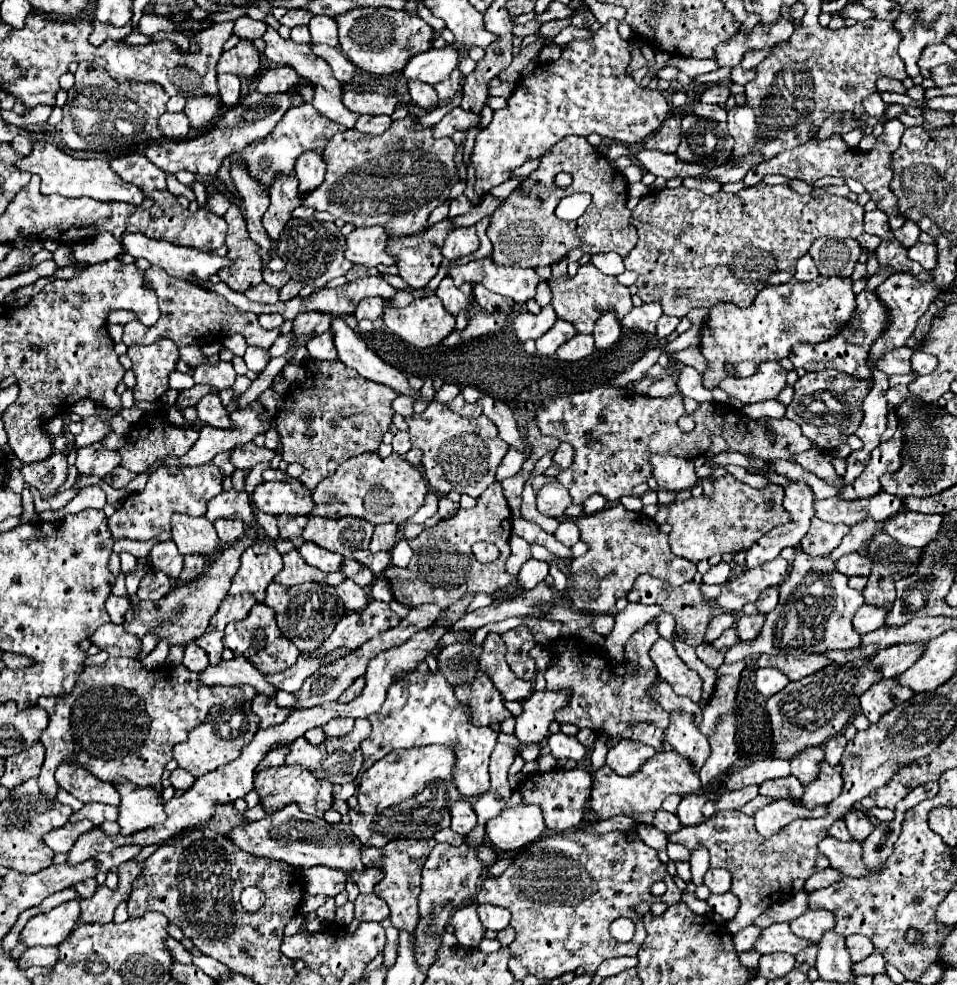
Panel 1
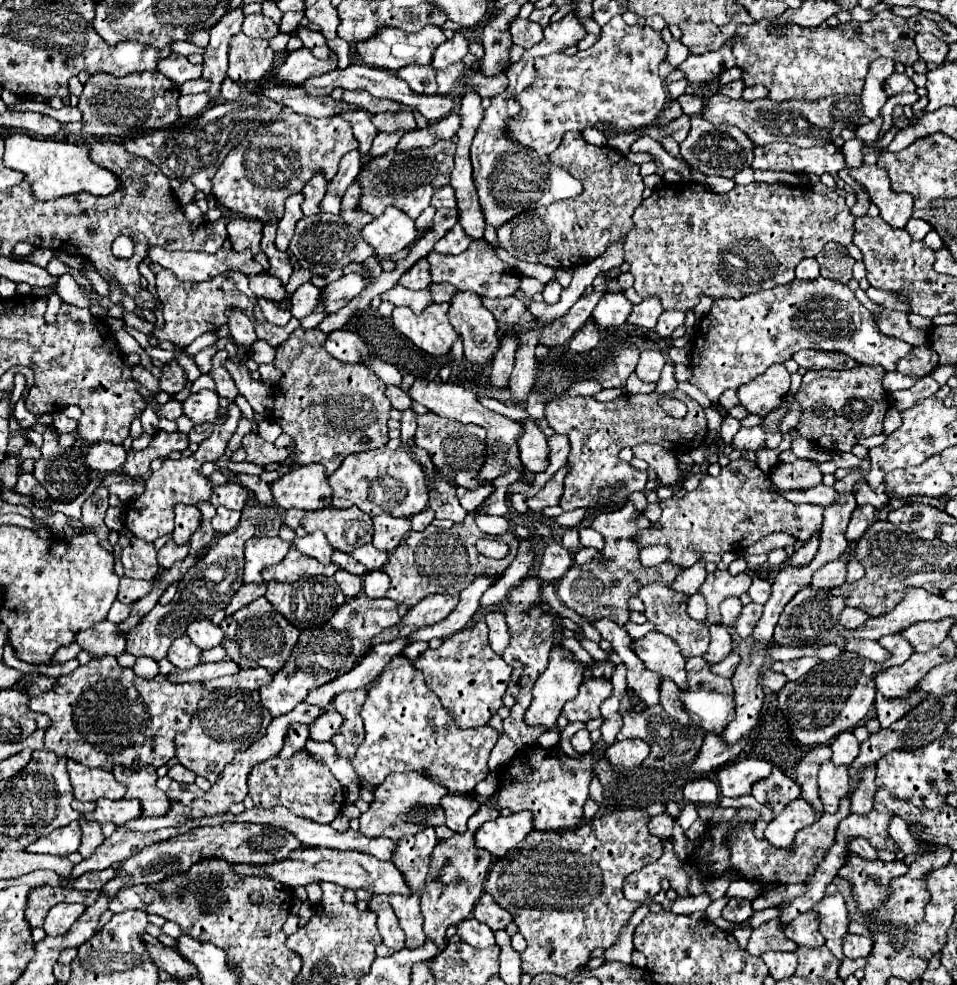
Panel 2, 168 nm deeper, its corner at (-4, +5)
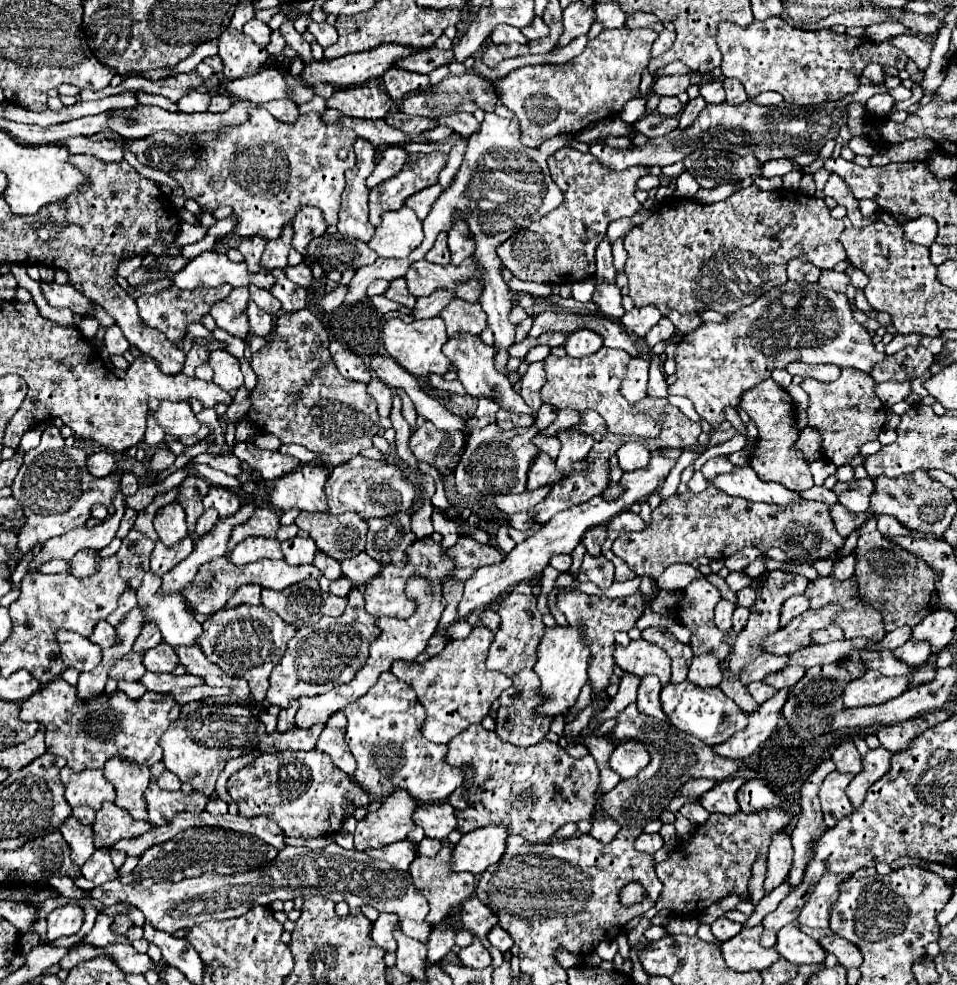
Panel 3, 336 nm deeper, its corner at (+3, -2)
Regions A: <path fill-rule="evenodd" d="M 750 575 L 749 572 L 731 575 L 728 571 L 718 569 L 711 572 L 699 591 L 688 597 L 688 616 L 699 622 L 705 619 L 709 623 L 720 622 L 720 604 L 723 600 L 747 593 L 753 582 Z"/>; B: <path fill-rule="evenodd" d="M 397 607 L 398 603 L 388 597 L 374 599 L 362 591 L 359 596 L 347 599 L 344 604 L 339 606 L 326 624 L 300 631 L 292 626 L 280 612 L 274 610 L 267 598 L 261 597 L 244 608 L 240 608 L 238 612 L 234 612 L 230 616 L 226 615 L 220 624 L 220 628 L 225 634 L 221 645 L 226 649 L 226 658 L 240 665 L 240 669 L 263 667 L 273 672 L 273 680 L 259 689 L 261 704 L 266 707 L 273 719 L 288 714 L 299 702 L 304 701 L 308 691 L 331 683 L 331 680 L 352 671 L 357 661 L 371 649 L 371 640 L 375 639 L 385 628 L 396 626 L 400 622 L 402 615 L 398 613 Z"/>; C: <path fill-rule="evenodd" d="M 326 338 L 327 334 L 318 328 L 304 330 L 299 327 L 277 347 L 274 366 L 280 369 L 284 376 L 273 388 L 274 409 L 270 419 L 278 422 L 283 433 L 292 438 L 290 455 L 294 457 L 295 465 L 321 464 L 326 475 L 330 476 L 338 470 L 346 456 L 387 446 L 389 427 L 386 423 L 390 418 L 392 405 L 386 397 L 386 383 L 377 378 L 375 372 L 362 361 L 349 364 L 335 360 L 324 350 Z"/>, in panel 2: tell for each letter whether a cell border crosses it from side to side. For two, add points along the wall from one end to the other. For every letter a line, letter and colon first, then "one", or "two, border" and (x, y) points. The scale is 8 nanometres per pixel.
A: two, border (698, 591), (704, 596), (707, 606), (707, 618)
B: two, border (301, 631), (296, 637), (296, 642), (288, 658), (273, 673)
C: one

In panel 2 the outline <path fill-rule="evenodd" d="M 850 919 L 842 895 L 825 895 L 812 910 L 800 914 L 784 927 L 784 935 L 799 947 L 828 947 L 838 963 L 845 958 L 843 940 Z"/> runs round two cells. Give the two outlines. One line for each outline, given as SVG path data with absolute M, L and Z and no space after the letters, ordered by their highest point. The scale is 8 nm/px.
M838 893L825 895L813 906L812 911L819 916L819 932L825 938L825 946L836 957L836 961L841 963L845 958L843 940L849 933L850 922L844 897Z
M809 910L800 914L784 927L784 935L799 944L799 947L816 948L825 945L825 938L819 932L819 916Z

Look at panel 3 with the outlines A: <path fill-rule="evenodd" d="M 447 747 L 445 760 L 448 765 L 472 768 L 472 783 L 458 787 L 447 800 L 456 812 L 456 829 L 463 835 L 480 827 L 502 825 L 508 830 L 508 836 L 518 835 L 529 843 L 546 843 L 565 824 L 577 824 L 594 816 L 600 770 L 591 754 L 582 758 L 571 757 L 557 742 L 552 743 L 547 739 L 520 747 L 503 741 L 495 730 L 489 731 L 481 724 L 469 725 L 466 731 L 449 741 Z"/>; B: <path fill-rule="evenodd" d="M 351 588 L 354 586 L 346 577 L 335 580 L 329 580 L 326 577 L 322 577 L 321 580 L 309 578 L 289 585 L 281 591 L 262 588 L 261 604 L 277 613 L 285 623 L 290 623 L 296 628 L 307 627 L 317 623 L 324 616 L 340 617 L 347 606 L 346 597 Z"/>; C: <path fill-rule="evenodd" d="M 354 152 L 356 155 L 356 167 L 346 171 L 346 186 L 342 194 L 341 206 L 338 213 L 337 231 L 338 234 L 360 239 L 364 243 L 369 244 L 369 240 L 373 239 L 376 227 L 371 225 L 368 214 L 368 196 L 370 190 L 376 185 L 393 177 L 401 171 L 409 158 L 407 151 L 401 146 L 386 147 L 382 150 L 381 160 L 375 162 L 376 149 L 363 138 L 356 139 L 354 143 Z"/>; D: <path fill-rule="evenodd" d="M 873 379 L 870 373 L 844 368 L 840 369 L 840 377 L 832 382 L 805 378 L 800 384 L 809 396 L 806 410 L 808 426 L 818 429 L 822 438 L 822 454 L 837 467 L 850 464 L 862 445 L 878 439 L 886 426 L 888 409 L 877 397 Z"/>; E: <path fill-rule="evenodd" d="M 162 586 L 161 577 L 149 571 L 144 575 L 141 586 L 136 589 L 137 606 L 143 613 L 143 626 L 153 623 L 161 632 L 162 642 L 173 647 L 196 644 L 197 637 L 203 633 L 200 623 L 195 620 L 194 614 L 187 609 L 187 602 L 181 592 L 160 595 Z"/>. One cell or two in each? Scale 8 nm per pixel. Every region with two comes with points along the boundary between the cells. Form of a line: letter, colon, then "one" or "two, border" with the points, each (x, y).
A: one
B: two, border (318, 580), (318, 584), (323, 590), (345, 598)
C: two, border (376, 162), (365, 180), (366, 185), (370, 189)
D: one
E: one

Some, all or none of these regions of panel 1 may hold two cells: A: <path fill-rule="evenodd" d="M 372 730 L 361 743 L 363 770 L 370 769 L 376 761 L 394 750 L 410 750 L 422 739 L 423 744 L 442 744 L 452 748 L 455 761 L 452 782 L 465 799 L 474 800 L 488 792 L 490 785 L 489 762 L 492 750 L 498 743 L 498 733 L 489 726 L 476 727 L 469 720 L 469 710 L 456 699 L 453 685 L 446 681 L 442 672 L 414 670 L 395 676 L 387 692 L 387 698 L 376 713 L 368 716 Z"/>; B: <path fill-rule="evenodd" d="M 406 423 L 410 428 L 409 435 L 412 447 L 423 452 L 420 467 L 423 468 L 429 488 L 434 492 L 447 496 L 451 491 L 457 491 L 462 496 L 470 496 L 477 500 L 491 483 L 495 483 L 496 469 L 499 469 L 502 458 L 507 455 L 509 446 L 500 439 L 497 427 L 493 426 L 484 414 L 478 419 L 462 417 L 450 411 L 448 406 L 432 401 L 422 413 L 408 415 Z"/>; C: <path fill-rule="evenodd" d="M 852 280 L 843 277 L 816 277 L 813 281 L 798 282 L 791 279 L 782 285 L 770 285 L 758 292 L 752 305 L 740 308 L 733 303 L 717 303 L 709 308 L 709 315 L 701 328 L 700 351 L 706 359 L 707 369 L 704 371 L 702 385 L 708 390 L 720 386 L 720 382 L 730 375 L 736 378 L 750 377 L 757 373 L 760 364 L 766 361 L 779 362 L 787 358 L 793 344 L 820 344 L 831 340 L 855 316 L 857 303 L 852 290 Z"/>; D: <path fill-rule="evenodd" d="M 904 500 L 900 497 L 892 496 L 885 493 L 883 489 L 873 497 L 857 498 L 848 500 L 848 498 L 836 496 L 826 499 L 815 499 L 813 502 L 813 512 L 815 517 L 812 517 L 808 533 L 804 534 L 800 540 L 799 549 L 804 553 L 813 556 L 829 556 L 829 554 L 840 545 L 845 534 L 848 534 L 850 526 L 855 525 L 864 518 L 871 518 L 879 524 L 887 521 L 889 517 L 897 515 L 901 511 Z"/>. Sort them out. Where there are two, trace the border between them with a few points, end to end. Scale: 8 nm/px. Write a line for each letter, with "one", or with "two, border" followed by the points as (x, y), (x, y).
A: one
B: one
C: one
D: two, border (815, 517), (817, 516), (827, 522), (842, 523), (849, 526)

